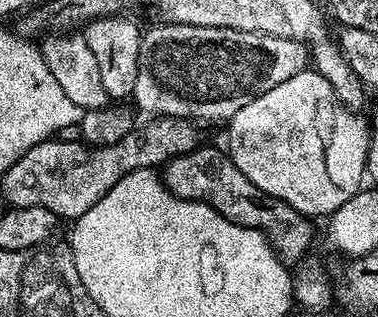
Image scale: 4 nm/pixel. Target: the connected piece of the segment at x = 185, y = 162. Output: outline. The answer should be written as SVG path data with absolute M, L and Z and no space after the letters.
M201 146L192 152L175 156L163 165L162 179L168 189L183 200L199 200L230 222L263 232L272 241L281 260L300 262L309 255L313 221L286 202L266 196L262 190L258 190L258 186L254 186L254 182L250 182L250 178L246 178L238 166L234 166L227 151L220 149L219 152L216 148Z

